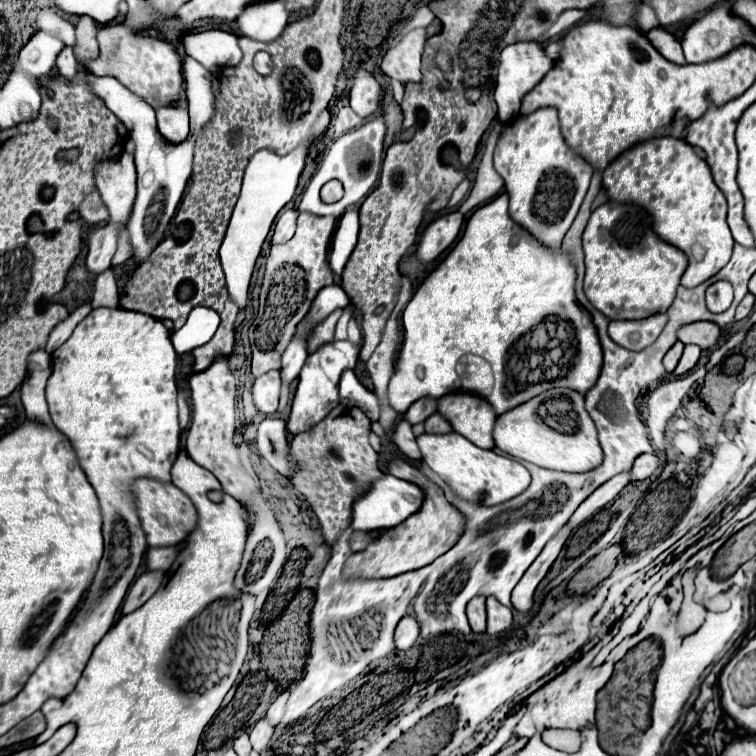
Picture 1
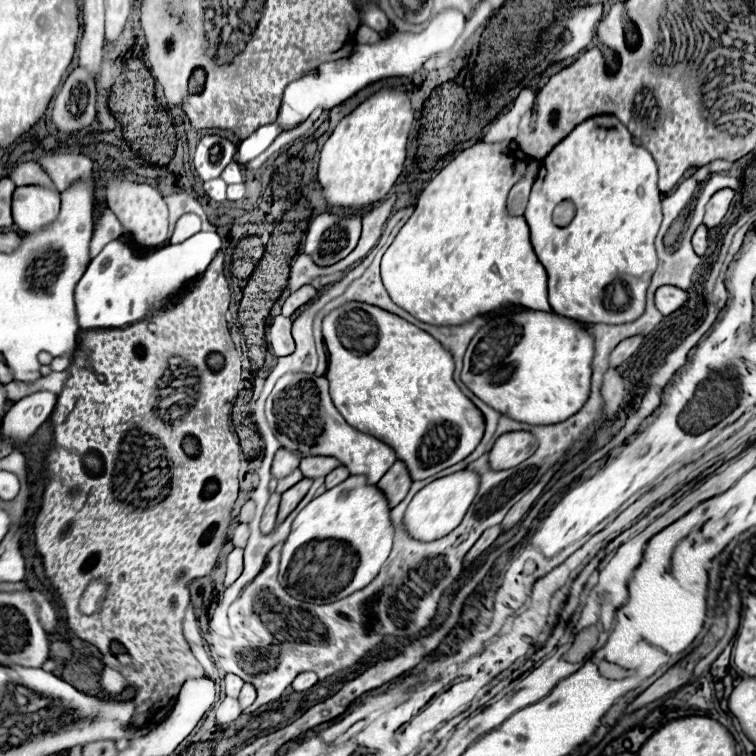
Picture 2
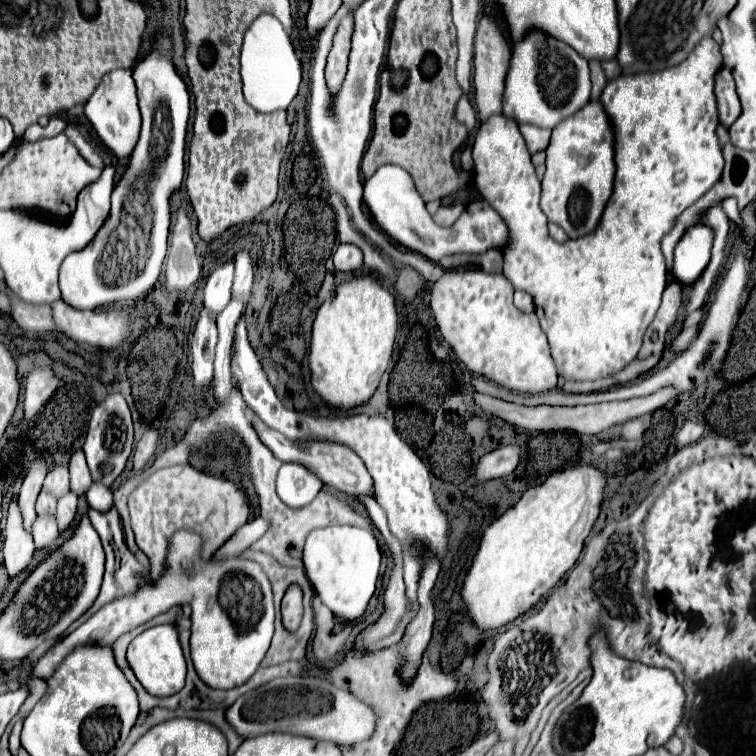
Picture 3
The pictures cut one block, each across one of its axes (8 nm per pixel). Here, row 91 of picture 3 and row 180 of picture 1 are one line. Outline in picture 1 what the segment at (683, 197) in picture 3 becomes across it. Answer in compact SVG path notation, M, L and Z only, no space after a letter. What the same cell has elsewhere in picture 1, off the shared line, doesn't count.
M668 136L668 138L652 138L646 142L634 144L632 148L622 152L616 160L612 160L606 166L604 188L608 190L608 196L614 202L638 204L638 206L646 208L654 218L654 232L668 244L686 252L690 264L682 276L684 288L694 288L694 286L706 282L730 260L732 248L734 248L734 238L726 224L726 198L720 192L720 188L714 184L708 164L696 156L696 152L692 150L692 146L688 142Z

